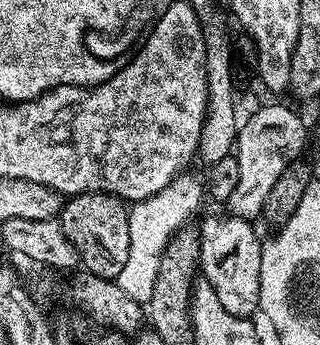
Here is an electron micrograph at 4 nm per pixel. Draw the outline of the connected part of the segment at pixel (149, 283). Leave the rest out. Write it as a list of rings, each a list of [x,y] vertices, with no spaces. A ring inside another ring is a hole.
[[[187,168],[173,178],[168,188],[155,196],[133,203],[128,209],[128,260],[118,273],[118,286],[140,304],[149,303],[152,288],[156,288],[156,272],[160,272],[160,260],[170,237],[189,223],[206,198],[206,172]]]

